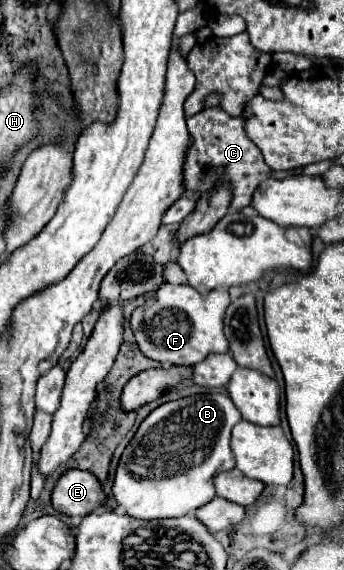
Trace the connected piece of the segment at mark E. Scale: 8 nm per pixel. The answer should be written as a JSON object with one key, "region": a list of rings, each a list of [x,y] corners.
{"region":[[[66,470],[54,484],[50,502],[54,510],[66,516],[86,516],[98,506],[104,506],[104,492],[96,476],[84,470]]]}

